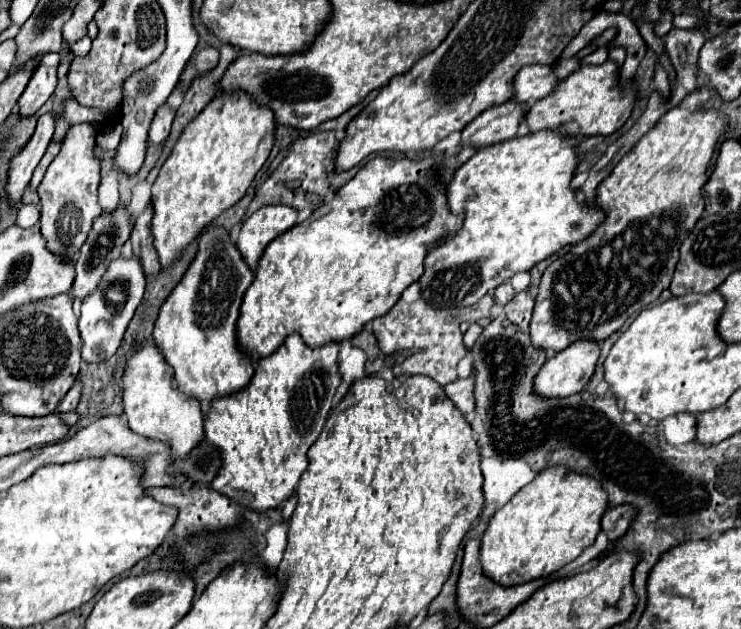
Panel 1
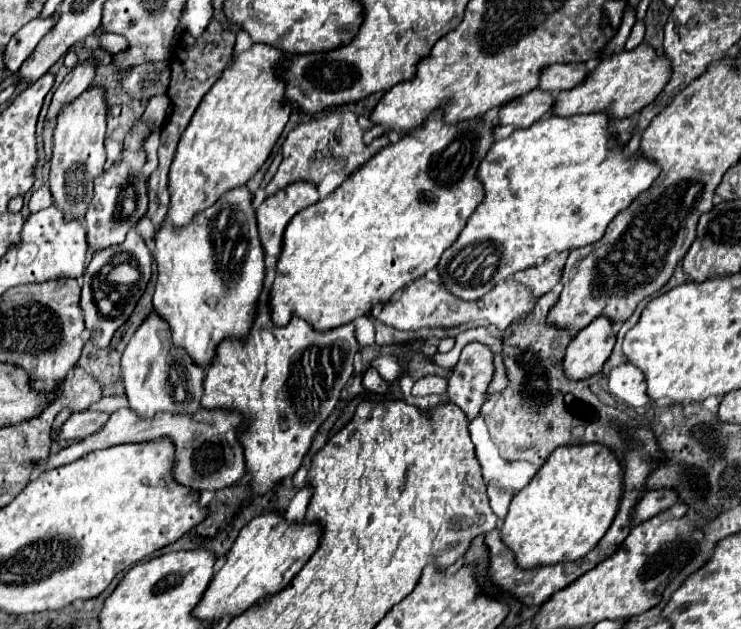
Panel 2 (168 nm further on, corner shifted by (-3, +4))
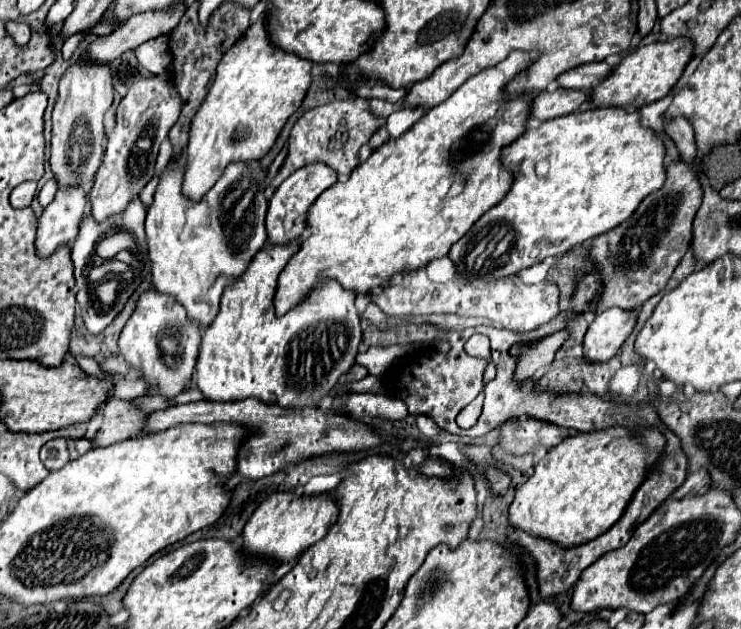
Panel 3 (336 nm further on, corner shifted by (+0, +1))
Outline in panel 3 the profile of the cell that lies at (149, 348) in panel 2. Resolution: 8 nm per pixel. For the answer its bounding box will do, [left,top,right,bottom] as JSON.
[119,289,199,399]

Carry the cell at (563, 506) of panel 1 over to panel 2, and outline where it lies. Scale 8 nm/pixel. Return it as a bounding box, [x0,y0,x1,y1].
[502,444,622,568]

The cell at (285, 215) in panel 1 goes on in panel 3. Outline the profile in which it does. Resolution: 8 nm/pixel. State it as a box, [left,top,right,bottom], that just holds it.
[265,165,337,245]

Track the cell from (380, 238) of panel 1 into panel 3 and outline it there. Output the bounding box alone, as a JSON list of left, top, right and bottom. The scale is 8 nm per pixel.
[275,51,535,317]

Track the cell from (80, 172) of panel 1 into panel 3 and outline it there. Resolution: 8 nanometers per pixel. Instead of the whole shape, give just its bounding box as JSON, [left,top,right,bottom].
[51,63,113,187]

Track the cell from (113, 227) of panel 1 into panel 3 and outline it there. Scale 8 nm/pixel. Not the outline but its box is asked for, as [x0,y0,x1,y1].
[89,75,181,223]

